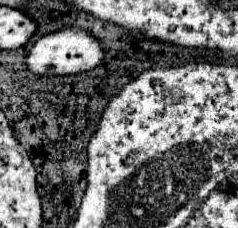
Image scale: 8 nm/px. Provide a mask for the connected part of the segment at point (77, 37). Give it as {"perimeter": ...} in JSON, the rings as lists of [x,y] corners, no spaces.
{"perimeter":[[[68,27],[68,29],[54,31],[54,33],[40,37],[28,51],[26,65],[36,75],[70,75],[70,73],[82,73],[82,71],[94,69],[96,65],[100,65],[104,55],[106,51],[98,37],[94,37],[86,29]]]}

